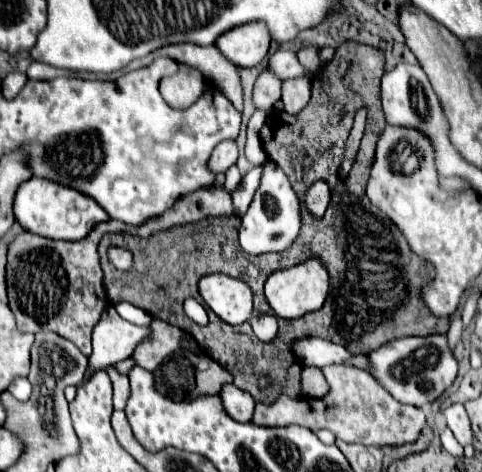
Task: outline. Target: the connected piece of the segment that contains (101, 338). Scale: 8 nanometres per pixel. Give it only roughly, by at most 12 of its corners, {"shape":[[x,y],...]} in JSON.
{"shape":[[107,306],[93,330],[84,381],[129,358],[149,328]]}

